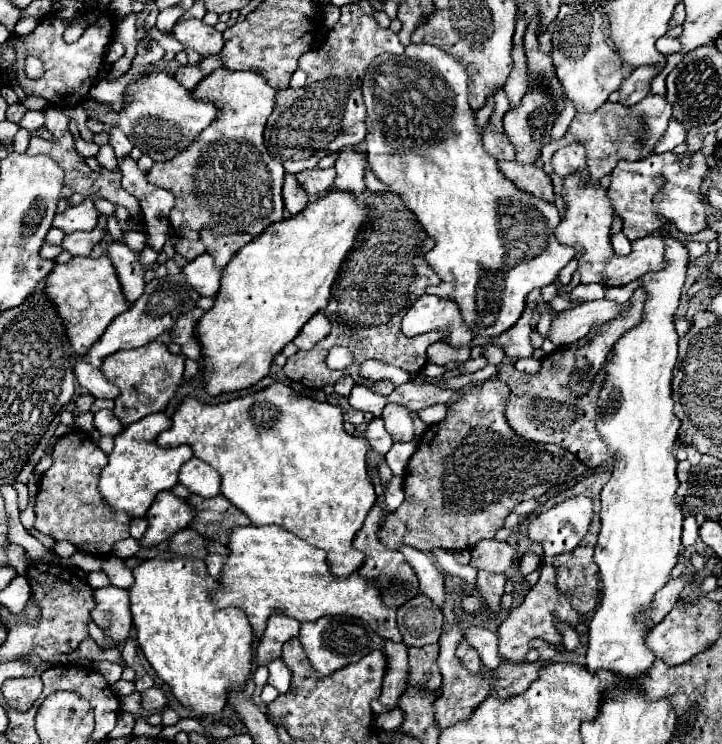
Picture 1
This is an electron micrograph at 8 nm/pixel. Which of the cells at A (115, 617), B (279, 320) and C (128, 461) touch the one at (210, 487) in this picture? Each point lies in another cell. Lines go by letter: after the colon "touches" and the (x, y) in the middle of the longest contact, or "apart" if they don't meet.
A: apart
B: apart
C: touches (181, 468)

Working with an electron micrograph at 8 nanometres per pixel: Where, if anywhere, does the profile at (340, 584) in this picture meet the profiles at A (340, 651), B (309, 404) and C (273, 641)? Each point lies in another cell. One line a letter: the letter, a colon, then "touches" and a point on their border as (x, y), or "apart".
A: touches (348, 615)
B: touches (310, 544)
C: touches (281, 613)

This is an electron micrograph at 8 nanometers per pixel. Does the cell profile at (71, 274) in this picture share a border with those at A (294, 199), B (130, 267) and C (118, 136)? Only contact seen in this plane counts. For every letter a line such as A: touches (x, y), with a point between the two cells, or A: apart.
A: apart
B: touches (118, 279)
C: apart

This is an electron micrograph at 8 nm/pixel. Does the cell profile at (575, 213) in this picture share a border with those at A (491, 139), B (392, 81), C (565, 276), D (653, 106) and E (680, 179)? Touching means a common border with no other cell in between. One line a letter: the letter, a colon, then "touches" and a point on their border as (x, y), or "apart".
A: apart
B: touches (560, 240)
C: touches (577, 262)
D: touches (590, 176)
E: touches (611, 201)

